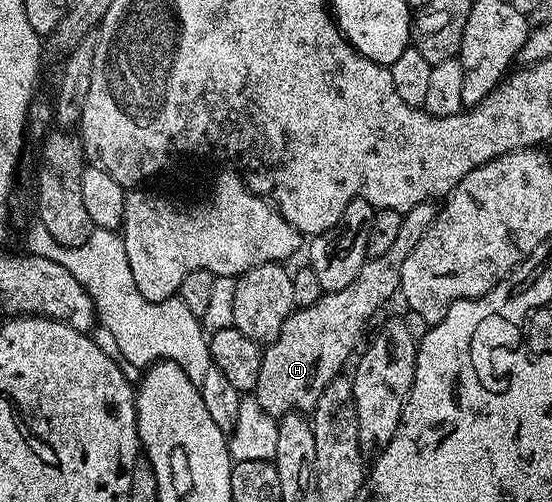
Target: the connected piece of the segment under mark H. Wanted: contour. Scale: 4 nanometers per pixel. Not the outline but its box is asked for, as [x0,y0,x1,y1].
[253,200,439,419]

